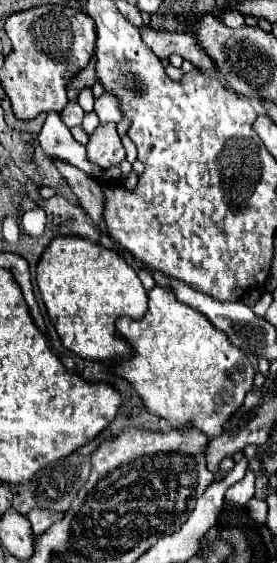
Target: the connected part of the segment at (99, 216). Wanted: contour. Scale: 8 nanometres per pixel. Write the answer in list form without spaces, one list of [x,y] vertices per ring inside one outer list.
[[[55,160],[57,170],[63,174],[63,178],[69,182],[71,190],[75,192],[75,196],[79,198],[81,208],[91,216],[91,220],[95,222],[95,226],[105,232],[105,222],[103,222],[103,210],[105,210],[105,194],[101,190],[101,186],[87,176],[85,172],[81,172],[75,166],[69,166],[61,160]]]

